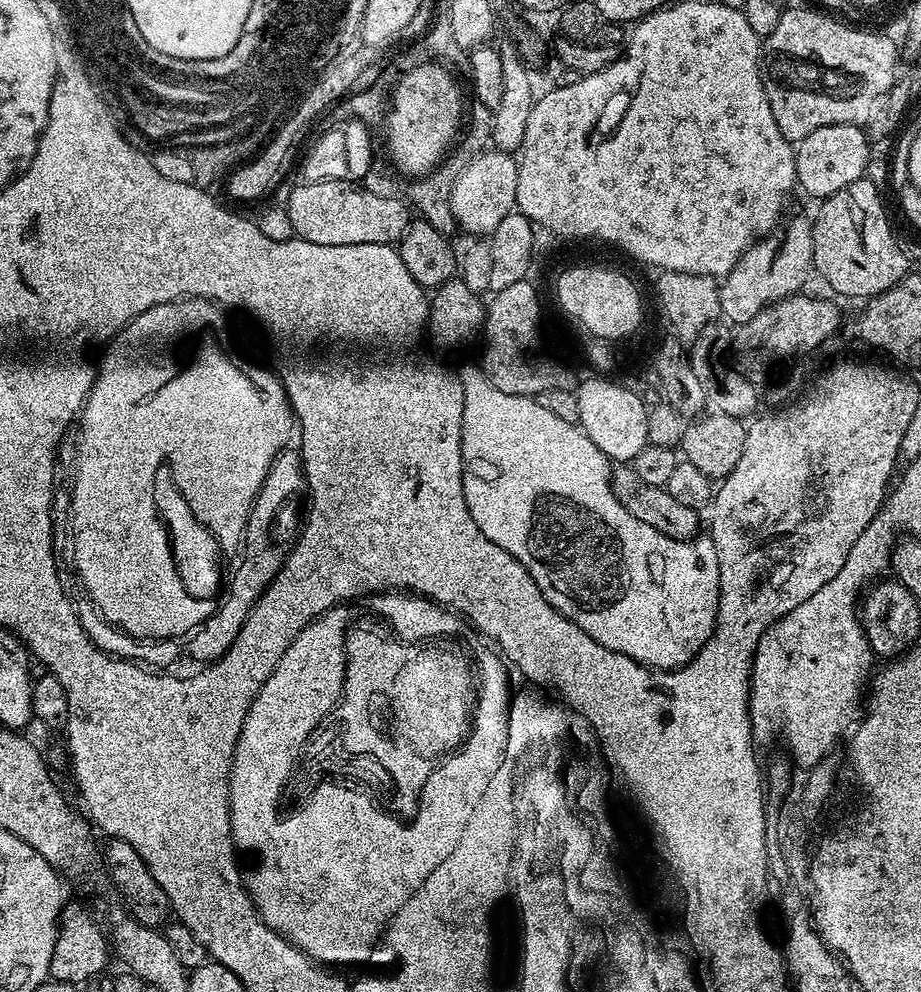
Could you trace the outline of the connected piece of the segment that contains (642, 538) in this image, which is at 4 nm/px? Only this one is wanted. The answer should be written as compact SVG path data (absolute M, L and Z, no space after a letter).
M468 364L468 365L466 365L466 366L465 366L465 368L464 368L464 369L462 369L462 370L461 370L461 372L458 372L458 379L459 379L459 381L460 381L460 385L461 385L461 386L462 386L462 388L463 388L463 390L464 390L464 410L463 410L463 412L462 412L462 454L463 454L463 455L464 455L464 497L465 497L465 498L466 498L466 506L467 506L467 507L468 507L468 509L469 509L469 510L470 510L470 514L471 514L471 515L472 515L472 517L473 517L473 518L474 518L474 522L475 522L475 523L476 523L476 525L477 525L477 526L478 526L478 530L482 530L482 534L486 534L486 538L490 538L490 542L494 542L494 543L495 543L495 544L497 544L497 545L498 545L498 546L502 546L502 550L506 550L506 551L507 551L507 552L508 552L508 553L509 553L509 554L511 554L511 555L512 555L512 556L517 556L517 558L518 558L518 559L519 559L519 560L523 560L523 561L525 561L525 562L533 562L533 561L532 561L532 560L537 560L537 562L538 562L538 563L540 563L540 564L541 564L541 566L542 566L542 567L544 567L544 572L545 572L545 574L546 574L546 575L548 575L548 584L549 584L549 585L548 585L548 584L547 584L547 587L548 587L548 588L549 588L549 589L551 589L551 588L550 588L550 587L552 587L552 588L553 588L553 590L554 590L554 591L556 591L556 592L557 592L557 596L554 596L554 603L555 603L555 605L556 605L556 608L557 608L557 609L558 609L558 611L559 611L559 612L560 612L560 613L561 613L561 614L562 614L562 615L564 615L564 616L565 616L565 617L566 617L566 619L567 619L567 620L572 620L572 621L574 621L574 622L575 622L575 623L576 623L576 625L578 625L578 627L580 627L580 628L581 628L581 629L582 629L582 630L586 630L586 634L590 634L590 638L594 638L594 642L598 642L598 643L599 643L599 644L601 644L601 645L602 645L602 646L606 646L606 647L607 647L607 648L609 648L609 649L610 649L610 650L614 650L614 651L615 651L615 652L617 652L617 653L618 653L618 654L626 654L626 655L627 655L627 656L629 656L629 657L630 657L630 658L634 658L634 659L635 659L635 660L637 660L637 662L638 662L638 663L639 663L639 664L644 664L644 665L645 665L645 666L646 666L646 667L647 667L647 668L651 668L651 669L653 669L653 670L679 670L679 669L681 669L681 668L683 668L683 667L685 667L685 666L687 666L687 665L689 665L689 664L691 664L691 663L692 663L692 661L693 661L693 660L695 660L695 659L696 659L696 656L697 656L697 654L699 654L699 653L700 653L700 649L701 649L701 648L703 648L703 647L704 647L704 645L705 645L705 643L706 643L706 641L707 641L707 640L708 640L708 638L709 638L709 637L710 637L710 636L711 636L711 635L712 635L712 633L713 633L713 631L714 631L714 629L715 629L715 626L716 626L716 616L717 616L717 615L718 615L718 614L719 614L719 602L720 602L720 582L719 582L719 562L718 562L718 554L717 554L717 553L716 553L716 547L715 547L715 546L714 546L714 542L713 542L713 541L712 541L712 540L711 540L711 539L710 539L710 538L700 538L700 539L697 539L697 540L696 540L696 541L695 541L695 543L692 543L692 542L689 542L689 541L686 541L686 540L675 540L675 539L674 539L674 538L670 538L670 537L669 537L669 536L667 536L667 535L666 535L666 534L662 534L662 533L661 533L661 532L659 532L659 531L658 531L658 530L654 530L654 526L650 526L650 525L649 525L649 524L647 524L647 523L646 523L646 522L638 522L638 518L634 518L634 514L630 514L630 510L626 510L626 506L625 506L625 505L624 505L624 502L623 502L623 500L619 500L619 499L618 499L618 498L617 498L617 496L616 496L616 494L615 494L615 491L614 491L614 489L613 489L613 486L612 486L612 473L613 473L613 471L614 471L614 468L613 468L613 465L612 465L612 464L611 464L611 463L609 463L609 461L608 461L608 460L607 460L607 459L606 459L606 458L605 458L605 457L604 457L604 455L603 455L603 454L602 454L602 450L598 450L598 446L594 446L594 442L590 442L590 438L589 438L589 437L588 437L588 436L587 436L587 435L586 435L586 434L585 434L585 433L584 433L584 429L583 429L583 428L581 428L581 427L579 427L579 426L577 426L577 425L574 425L574 424L571 424L571 423L570 423L570 422L562 422L562 418L557 418L557 416L556 416L556 415L554 415L554 414L550 414L550 410L545 410L545 409L544 409L544 407L542 407L542 406L538 406L538 402L537 402L537 401L536 401L536 400L535 400L535 399L534 399L534 398L533 398L533 397L531 397L531 396L515 396L515 395L514 395L514 394L506 394L506 393L505 393L505 392L503 392L503 391L502 391L502 390L498 390L498 386L494 386L494 385L493 385L493 384L492 384L492 383L491 383L491 382L489 382L489 381L488 381L488 377L487 377L487 376L485 376L485 375L484 375L484 373L483 373L483 371L481 371L481 369L480 369L480 368L479 368L479 367L477 367L477 365L476 365L476 368L475 368L475 366L474 366L474 365L472 365L472 364Z

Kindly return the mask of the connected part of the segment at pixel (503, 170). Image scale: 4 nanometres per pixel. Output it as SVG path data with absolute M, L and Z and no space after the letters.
M497 149L486 150L470 164L451 191L451 212L457 227L472 234L491 235L502 218L515 209L517 194L517 159Z

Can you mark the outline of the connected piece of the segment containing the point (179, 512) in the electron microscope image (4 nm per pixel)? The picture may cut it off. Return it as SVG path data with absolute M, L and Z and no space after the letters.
M160 470L156 474L152 508L156 512L154 520L158 522L158 526L160 526L160 530L164 534L168 552L170 552L170 556L174 560L176 574L180 578L184 578L184 588L188 588L198 598L214 598L219 601L226 588L224 564L231 565L234 557L225 554L212 534L208 530L204 530L204 526L200 528L200 514L188 514L188 506L182 502L182 498L174 490L166 470Z

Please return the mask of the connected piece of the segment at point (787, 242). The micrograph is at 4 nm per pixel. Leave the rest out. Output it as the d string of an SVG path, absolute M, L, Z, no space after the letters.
M796 216L786 224L749 246L734 266L734 270L730 270L728 275L719 281L720 315L725 321L728 319L732 326L750 322L754 314L769 308L777 300L797 295L803 289L800 287L807 282L808 275L813 275L813 221L809 217L807 220L804 216Z

